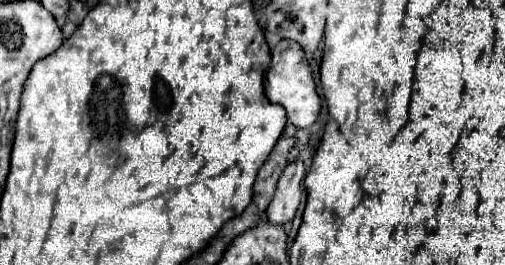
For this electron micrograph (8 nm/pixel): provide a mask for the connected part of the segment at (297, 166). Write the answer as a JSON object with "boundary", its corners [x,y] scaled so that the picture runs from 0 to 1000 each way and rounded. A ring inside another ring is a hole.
{"boundary":[[[580,608],[576,623],[568,623],[568,638],[560,645],[552,691],[549,691],[549,721],[545,743],[537,751],[533,781],[529,781],[529,834],[541,849],[564,849],[576,842],[592,766],[596,766],[596,691],[604,668],[604,630],[596,608]]]}

